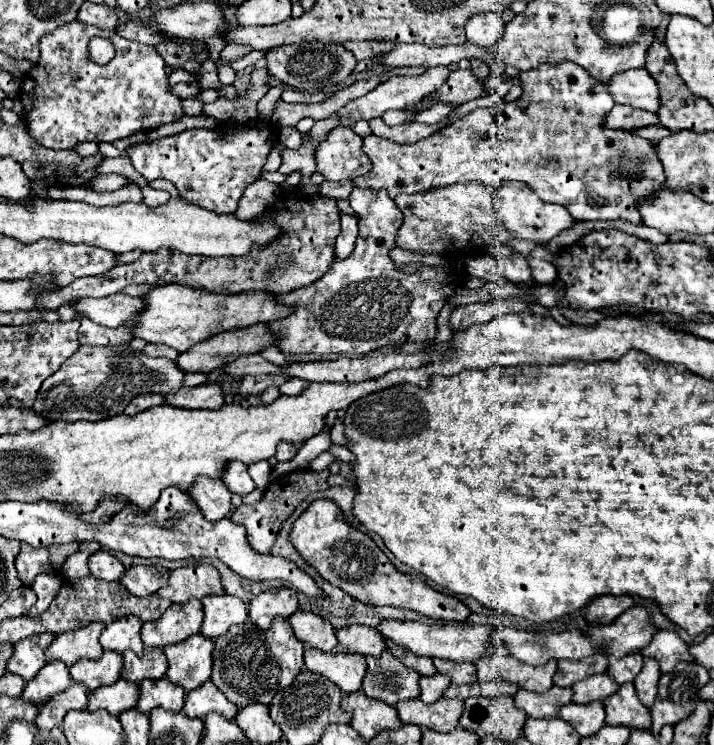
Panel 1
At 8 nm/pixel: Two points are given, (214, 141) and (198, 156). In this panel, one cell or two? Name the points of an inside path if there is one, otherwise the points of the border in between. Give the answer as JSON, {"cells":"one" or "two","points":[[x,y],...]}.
{"cells":"one","points":[[205,165],[197,160]]}

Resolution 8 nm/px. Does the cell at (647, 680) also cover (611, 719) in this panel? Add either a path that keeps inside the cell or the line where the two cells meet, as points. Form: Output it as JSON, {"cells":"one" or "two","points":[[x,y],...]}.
{"cells":"two","points":[[633,683],[635,685],[639,700],[641,700],[641,702],[645,706],[647,706],[647,708],[649,708]]}

